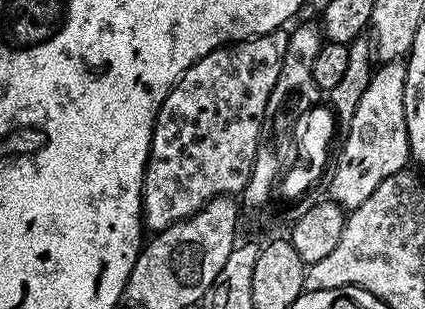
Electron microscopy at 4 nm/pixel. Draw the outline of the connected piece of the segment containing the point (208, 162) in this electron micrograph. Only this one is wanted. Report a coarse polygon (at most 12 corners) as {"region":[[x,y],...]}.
{"region":[[285,27],[200,58],[164,98],[147,233],[246,189]]}

